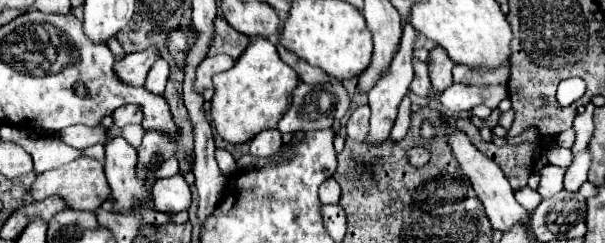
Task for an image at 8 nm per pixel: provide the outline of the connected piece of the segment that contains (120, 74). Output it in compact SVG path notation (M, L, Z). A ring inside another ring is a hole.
M146 48L142 52L132 52L126 54L122 60L114 64L114 74L118 80L128 82L130 86L144 86L146 74L150 66L158 60L158 50L156 48Z

